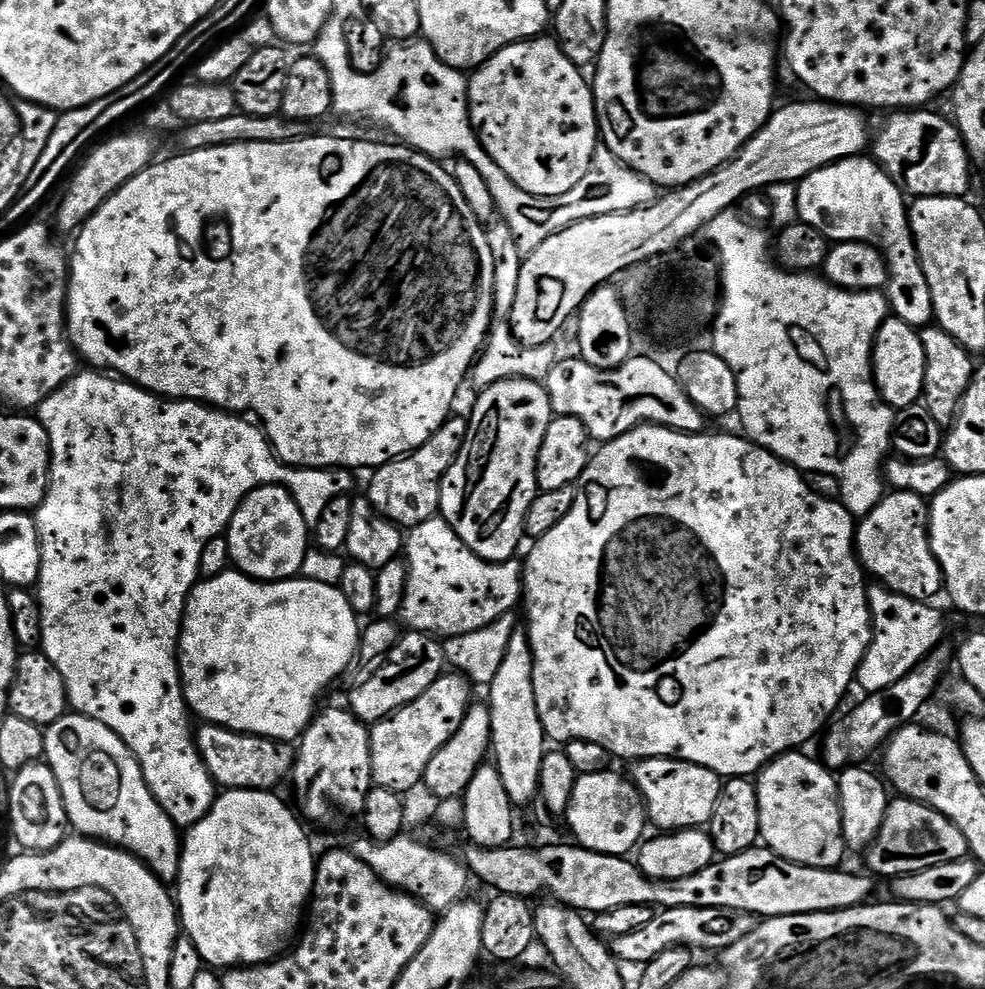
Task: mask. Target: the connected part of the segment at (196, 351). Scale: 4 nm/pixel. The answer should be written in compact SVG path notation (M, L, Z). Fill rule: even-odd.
M305 134L295 140L282 142L242 142L241 144L227 144L203 148L193 152L180 152L161 164L149 163L143 172L130 178L119 190L110 196L92 216L84 221L75 237L76 249L70 252L70 267L68 270L68 307L66 309L66 327L68 338L76 349L77 357L84 360L85 365L96 370L107 370L117 377L137 384L156 396L169 400L197 400L199 404L207 404L225 412L251 415L262 425L268 441L276 452L276 457L284 464L293 468L368 468L375 470L399 456L407 456L418 446L422 446L434 435L449 416L453 415L456 404L456 395L460 387L465 386L469 379L473 365L484 351L488 342L489 333L492 331L494 319L494 254L490 254L490 242L485 225L470 210L470 202L458 190L458 182L454 182L451 171L443 168L439 159L427 156L414 148L408 147L403 142L392 144L379 144L376 140L347 140L344 136L311 136Z

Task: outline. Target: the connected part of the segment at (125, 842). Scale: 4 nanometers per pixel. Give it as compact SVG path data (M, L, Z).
M65 714L44 729L44 760L58 778L68 823L79 835L131 852L160 880L179 880L181 833L146 786L135 754L114 730L94 718Z

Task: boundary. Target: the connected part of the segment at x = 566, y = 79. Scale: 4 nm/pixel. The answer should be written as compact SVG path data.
M544 39L519 40L516 44L498 50L498 54L494 54L485 64L475 69L468 76L468 113L472 129L476 131L476 137L482 142L486 154L490 154L490 158L494 158L494 162L498 162L498 166L502 170L506 170L506 174L515 184L522 186L522 190L535 196L557 196L558 194L566 194L566 190L571 190L586 174L586 169L590 166L590 158L594 158L594 150L598 146L598 125L591 83L586 79L586 76L584 80L583 74L580 73L583 71L577 64L570 62L570 58L566 58L566 54L555 39Z

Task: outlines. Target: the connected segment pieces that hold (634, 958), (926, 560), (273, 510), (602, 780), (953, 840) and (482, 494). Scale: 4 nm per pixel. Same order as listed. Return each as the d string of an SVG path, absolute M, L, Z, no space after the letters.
M665 908L657 911L642 930L634 930L630 934L622 934L611 941L612 955L625 965L649 964L658 954L671 948L717 948L723 950L738 942L738 938L746 938L750 930L757 926L757 917L742 910L718 910L717 908Z
M889 491L870 510L870 514L859 521L856 529L856 550L864 571L873 581L879 582L885 588L894 590L911 600L921 602L935 601L935 596L941 595L944 588L944 575L940 569L938 558L934 558L932 543L928 537L928 513L930 504L927 499L910 491Z
M279 484L262 486L254 490L241 504L234 518L226 529L228 549L232 555L231 563L244 575L261 582L291 580L297 575L302 566L302 558L306 558L310 547L310 526L306 518L302 518L302 510L298 510L298 502Z
M616 772L577 775L572 796L568 799L566 819L572 831L571 839L579 847L611 856L628 856L645 839L644 824L649 823L648 809L635 784L627 775L619 776Z
M898 796L888 804L886 818L878 838L868 849L865 858L873 875L889 879L930 869L943 862L956 862L969 855L965 835L940 811L918 803L917 800Z
M502 380L481 391L476 398L476 405L468 420L466 442L442 478L439 515L456 531L458 538L462 538L462 542L466 542L466 546L478 554L478 558L501 564L517 555L520 539L525 539L526 516L538 491L536 469L540 462L542 442L554 413L547 387L539 380Z

